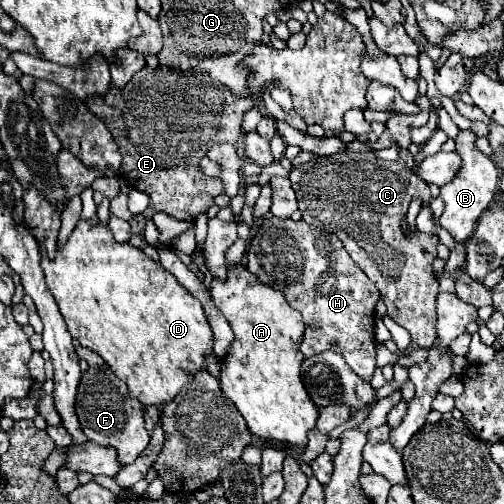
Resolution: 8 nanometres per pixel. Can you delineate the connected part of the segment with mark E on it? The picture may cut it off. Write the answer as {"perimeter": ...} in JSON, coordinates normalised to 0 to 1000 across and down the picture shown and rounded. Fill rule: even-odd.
{"perimeter":[[[298,135],[270,143],[246,175],[218,171],[210,190],[175,190],[175,214],[198,230],[198,238],[218,254],[234,298],[242,306],[242,349],[262,373],[298,385],[298,409],[290,421],[274,425],[262,444],[262,464],[286,464],[286,437],[302,433],[310,421],[329,421],[353,437],[389,437],[393,425],[409,421],[425,401],[425,389],[444,385],[444,365],[437,353],[417,353],[397,341],[397,317],[409,298],[437,282],[468,286],[476,266],[480,230],[504,210],[496,190],[464,190],[444,167],[417,159],[417,151],[385,143],[345,143],[341,135]]]}

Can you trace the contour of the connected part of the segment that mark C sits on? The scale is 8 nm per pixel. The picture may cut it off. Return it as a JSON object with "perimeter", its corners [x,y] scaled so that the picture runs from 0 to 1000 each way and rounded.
{"perimeter":[[[738,302],[619,313],[579,337],[575,361],[591,389],[599,437],[667,464],[687,500],[754,575],[770,627],[813,659],[817,683],[853,690],[865,675],[869,552],[857,540],[857,520],[869,468],[829,456],[817,456],[817,468],[802,468],[794,452],[794,433],[817,393],[829,389],[837,401],[853,401],[849,365],[829,357],[798,317],[754,317]]]}

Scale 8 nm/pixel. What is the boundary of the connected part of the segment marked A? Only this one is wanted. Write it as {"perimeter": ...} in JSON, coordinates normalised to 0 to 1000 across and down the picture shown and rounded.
{"perimeter":[[[456,524],[452,552],[448,556],[425,552],[417,563],[417,579],[429,607],[448,627],[448,635],[464,655],[464,675],[437,722],[433,758],[440,778],[464,798],[472,817],[484,825],[496,857],[508,861],[512,869],[571,877],[583,885],[607,885],[611,857],[627,845],[631,810],[615,798],[615,786],[607,782],[603,762],[595,754],[595,722],[603,714],[595,698],[595,671],[603,663],[603,639],[595,619],[575,611],[560,579],[528,563],[520,567],[520,560],[484,524]]]}

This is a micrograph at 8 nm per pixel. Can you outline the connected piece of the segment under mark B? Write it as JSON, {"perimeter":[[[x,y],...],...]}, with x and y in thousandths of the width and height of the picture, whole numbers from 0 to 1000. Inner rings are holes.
{"perimeter":[[[933,258],[909,266],[905,302],[917,310],[921,329],[893,365],[873,373],[873,389],[881,397],[881,425],[873,429],[873,444],[901,468],[905,480],[925,480],[937,468],[952,425],[964,417],[964,409],[980,397],[988,381],[988,333],[964,306],[956,306],[940,290],[940,266]]]}

